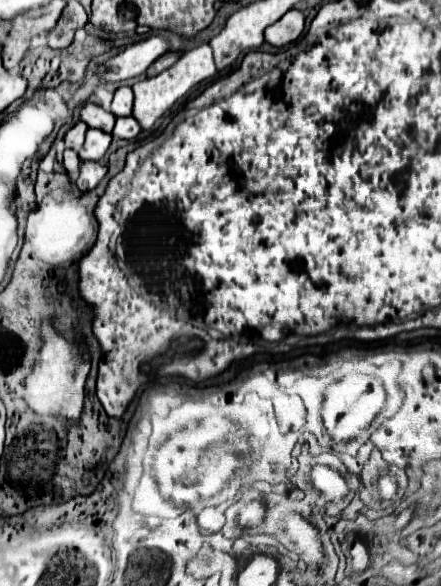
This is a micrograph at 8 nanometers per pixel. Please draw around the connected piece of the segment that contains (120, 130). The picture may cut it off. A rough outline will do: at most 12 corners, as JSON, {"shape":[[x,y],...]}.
{"shape":[[133,116],[117,118],[113,136],[133,140],[141,128]]}

